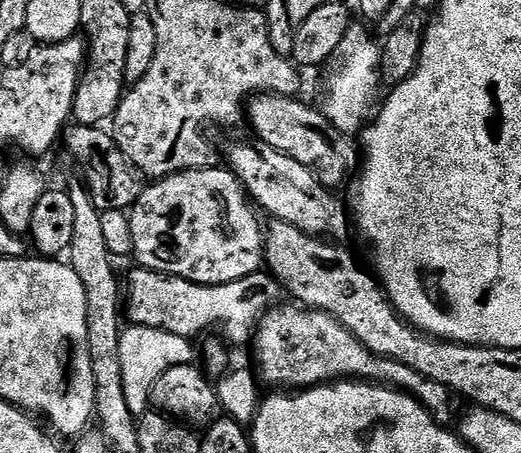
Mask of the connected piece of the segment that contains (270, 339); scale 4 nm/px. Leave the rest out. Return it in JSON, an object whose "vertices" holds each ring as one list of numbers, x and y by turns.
{"vertices":[[294,304,286,305,269,310,260,319,253,338,254,368,263,381,265,379,269,384,275,385,271,387,290,387,298,391,340,379,382,383,416,397,431,412,431,418,438,425,447,427,456,420,456,398,445,387,445,383,437,383,437,379,429,379,413,371,413,367,405,367,405,363,397,363,388,357,378,357,371,353,345,326,337,323,333,315,316,309,296,307]]}

